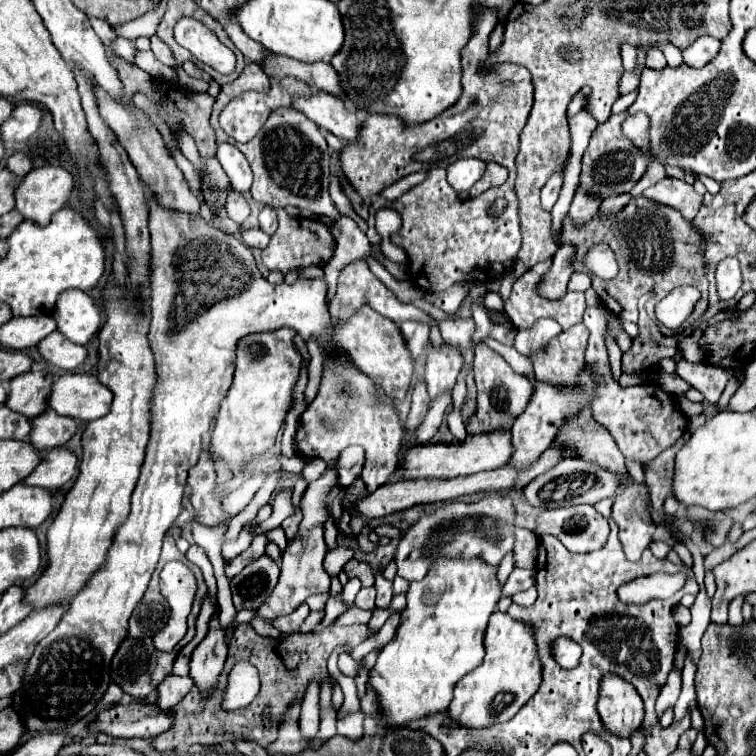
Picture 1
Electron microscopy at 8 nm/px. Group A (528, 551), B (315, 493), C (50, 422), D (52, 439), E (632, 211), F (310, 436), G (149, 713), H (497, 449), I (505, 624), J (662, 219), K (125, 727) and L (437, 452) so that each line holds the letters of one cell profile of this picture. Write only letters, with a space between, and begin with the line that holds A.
A
B
C D
E J
F
G K
H L
I

